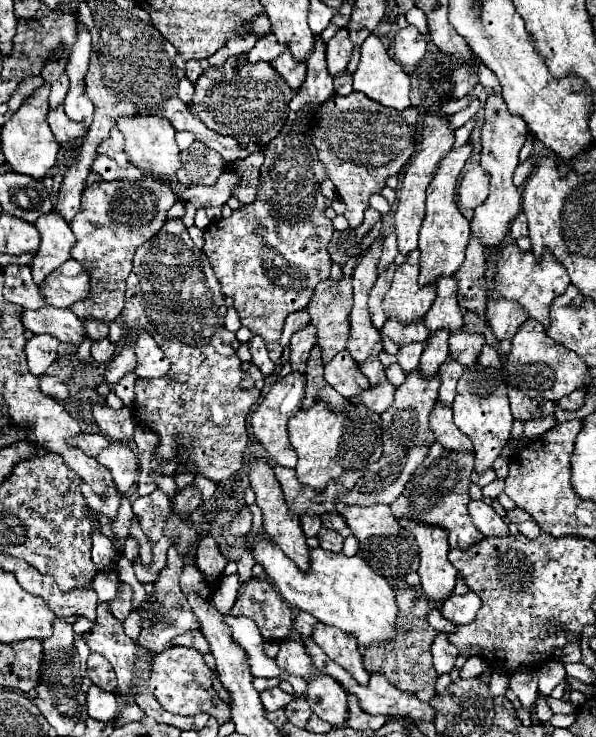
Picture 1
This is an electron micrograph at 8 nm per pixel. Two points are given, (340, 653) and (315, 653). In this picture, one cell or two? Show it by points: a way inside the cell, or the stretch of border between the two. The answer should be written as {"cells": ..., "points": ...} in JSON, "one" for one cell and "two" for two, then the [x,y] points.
{"cells":"two","points":[[312,636],[315,643],[327,654],[327,657],[336,664],[341,665],[343,669],[346,669],[359,682],[359,685],[367,685],[370,674]]}

